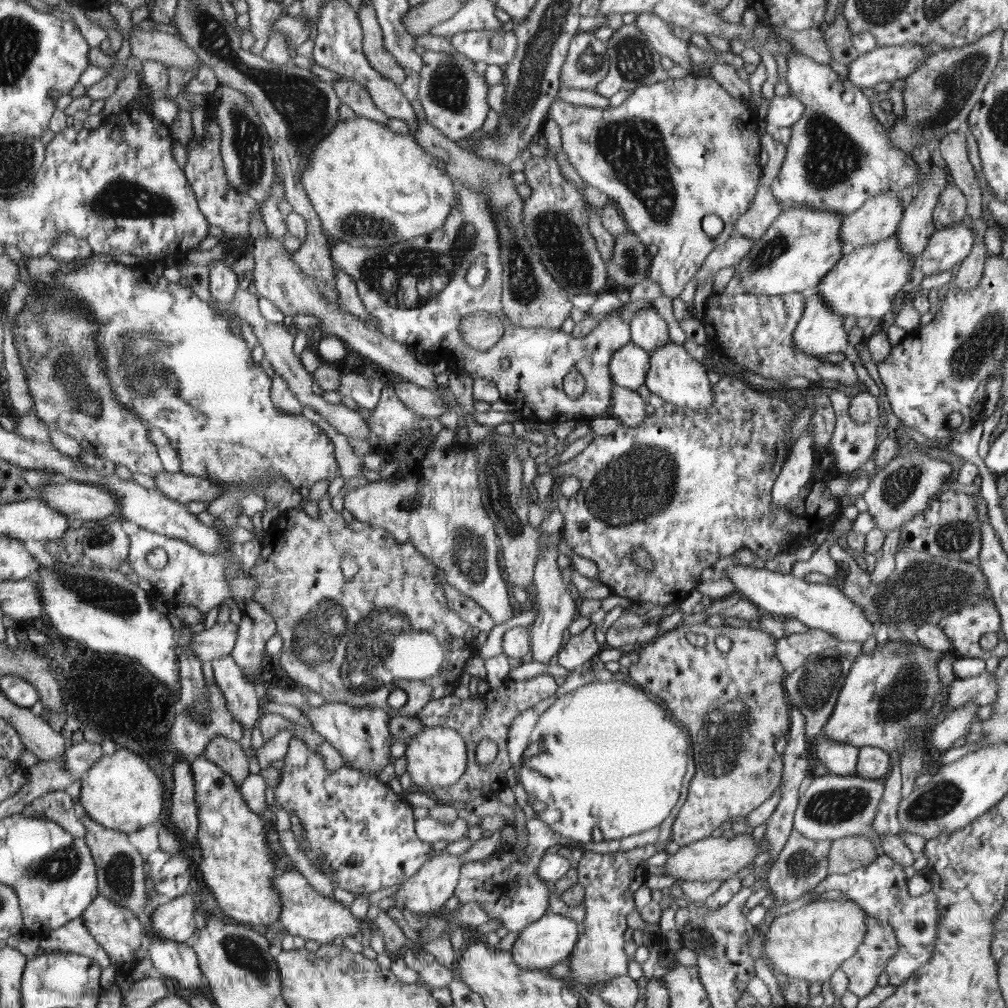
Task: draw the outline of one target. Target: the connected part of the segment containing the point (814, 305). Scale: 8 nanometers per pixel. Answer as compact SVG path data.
M808 293L802 319L798 322L794 335L792 335L794 350L820 358L838 352L846 354L854 349L848 344L848 337L844 332L842 316L832 312L818 294Z

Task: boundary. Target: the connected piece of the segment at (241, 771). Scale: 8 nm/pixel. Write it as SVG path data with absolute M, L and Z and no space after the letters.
M216 736L206 744L204 755L212 763L216 763L226 775L238 782L244 782L250 776L249 758L239 742L226 736Z

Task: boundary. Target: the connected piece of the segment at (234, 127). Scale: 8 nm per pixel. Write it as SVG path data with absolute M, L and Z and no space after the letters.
M220 85L213 93L213 98L215 120L221 126L221 157L224 159L229 185L238 192L247 192L257 202L257 208L262 208L262 203L271 198L275 181L275 162L264 123L242 91L230 92Z

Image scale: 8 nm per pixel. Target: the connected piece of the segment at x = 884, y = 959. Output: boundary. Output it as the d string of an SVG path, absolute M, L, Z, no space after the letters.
M865 912L867 931L856 954L840 968L847 974L848 989L860 999L878 984L878 976L886 971L888 961L898 952L898 941L891 926L882 926Z

